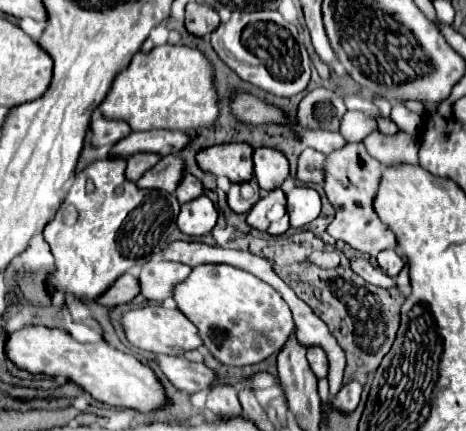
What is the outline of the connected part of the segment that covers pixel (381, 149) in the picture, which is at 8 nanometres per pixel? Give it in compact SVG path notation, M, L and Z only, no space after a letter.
M372 132L368 140L364 140L366 150L380 160L384 166L396 164L412 164L418 166L418 140L406 132L398 132L396 136L384 136L380 132Z

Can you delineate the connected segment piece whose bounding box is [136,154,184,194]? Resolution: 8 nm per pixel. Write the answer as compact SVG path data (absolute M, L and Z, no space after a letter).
M168 154L154 168L150 168L136 184L142 190L164 190L172 194L176 190L176 184L180 182L182 172L184 162L176 154Z

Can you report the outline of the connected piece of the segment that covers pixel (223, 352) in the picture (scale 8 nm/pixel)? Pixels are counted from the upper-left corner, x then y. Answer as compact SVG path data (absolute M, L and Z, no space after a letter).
M202 264L192 270L184 284L176 286L174 300L198 328L204 346L228 366L248 366L276 354L294 330L288 304L278 290L264 280L230 264Z

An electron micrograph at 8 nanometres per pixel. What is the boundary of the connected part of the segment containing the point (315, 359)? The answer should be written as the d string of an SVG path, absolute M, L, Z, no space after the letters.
M308 348L308 364L316 378L328 376L328 358L322 348Z

